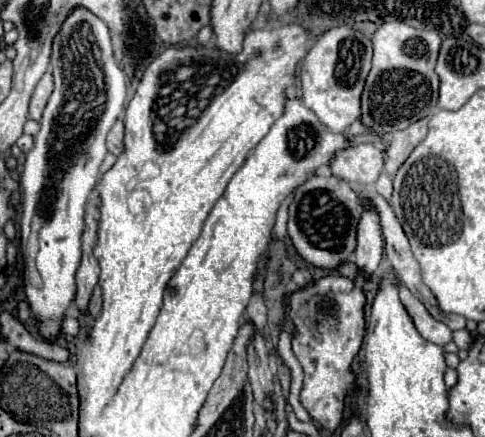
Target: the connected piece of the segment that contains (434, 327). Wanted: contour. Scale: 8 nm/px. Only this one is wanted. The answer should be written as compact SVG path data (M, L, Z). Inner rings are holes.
M400 284L400 300L404 300L404 306L408 308L408 314L412 316L414 326L420 332L420 336L424 336L428 342L434 342L434 344L440 344L440 346L446 346L452 340L452 330L444 322L434 320L426 312L424 304L418 298L414 298L410 294L410 290L402 284Z

